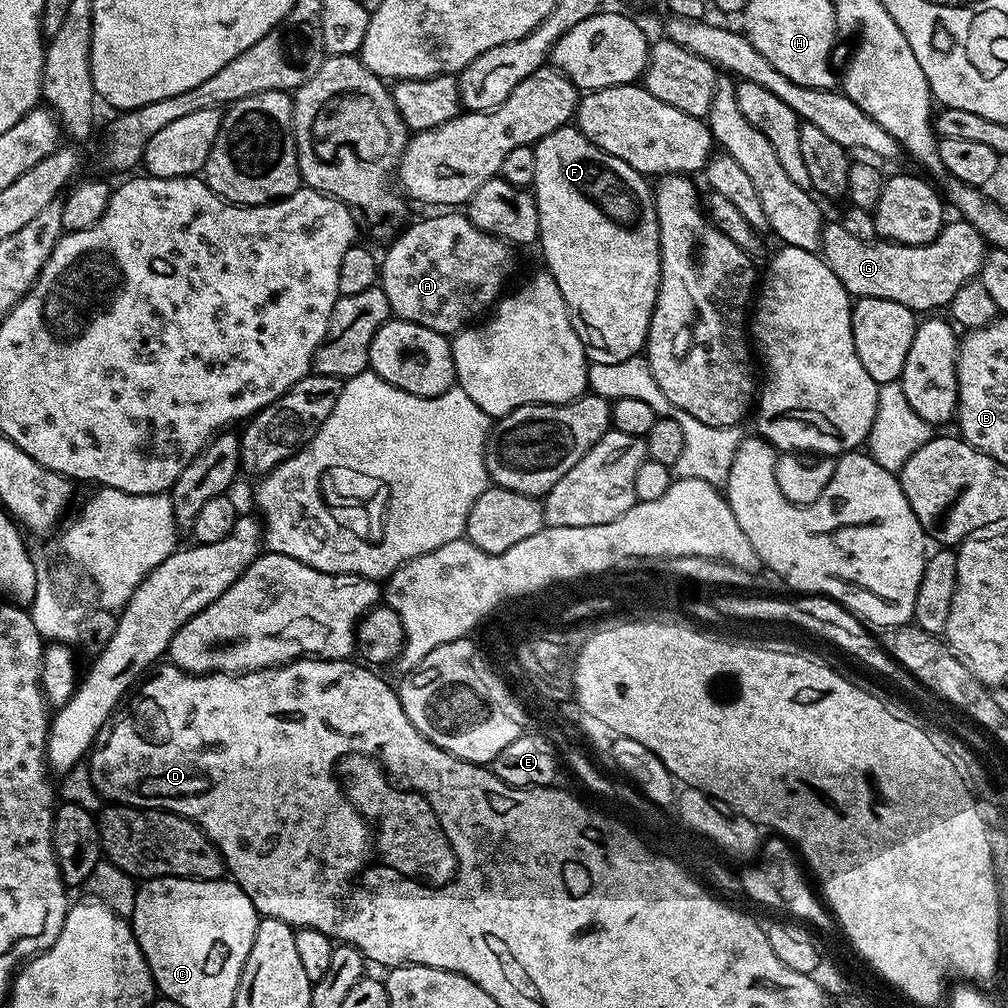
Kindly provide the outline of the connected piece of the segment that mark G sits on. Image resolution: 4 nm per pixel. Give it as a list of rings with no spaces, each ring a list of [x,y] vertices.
[[[963,218],[945,223],[940,233],[928,244],[893,244],[891,240],[863,240],[854,238],[854,234],[846,231],[846,226],[839,222],[825,223],[820,235],[819,255],[834,270],[838,282],[853,298],[890,298],[890,302],[899,302],[906,306],[911,312],[917,314],[932,314],[935,308],[947,309],[949,302],[966,286],[971,280],[977,279],[981,266],[984,265],[986,245],[984,239],[974,230],[974,226],[967,224]]]

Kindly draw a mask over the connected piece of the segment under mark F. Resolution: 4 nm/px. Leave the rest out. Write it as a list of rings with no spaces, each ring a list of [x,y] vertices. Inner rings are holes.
[[[565,126],[546,134],[536,141],[534,149],[534,195],[540,223],[538,248],[544,251],[544,260],[548,263],[546,270],[554,282],[558,282],[558,290],[562,290],[562,302],[566,302],[568,317],[574,326],[574,334],[578,334],[582,342],[584,355],[593,364],[626,362],[632,356],[641,355],[648,343],[650,318],[654,314],[660,285],[660,231],[649,181],[638,170],[622,162],[622,158],[614,158],[614,154],[606,154],[606,150],[594,146],[594,142],[575,126]],[[578,210],[582,216],[592,216],[592,224],[582,220],[582,226],[592,232],[596,230],[596,240],[600,240],[604,252],[578,252]]]

